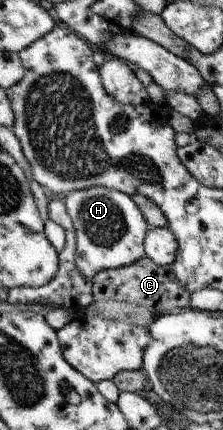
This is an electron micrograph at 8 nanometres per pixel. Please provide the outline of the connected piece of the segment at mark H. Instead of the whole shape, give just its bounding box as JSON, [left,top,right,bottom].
[63,186,150,279]

